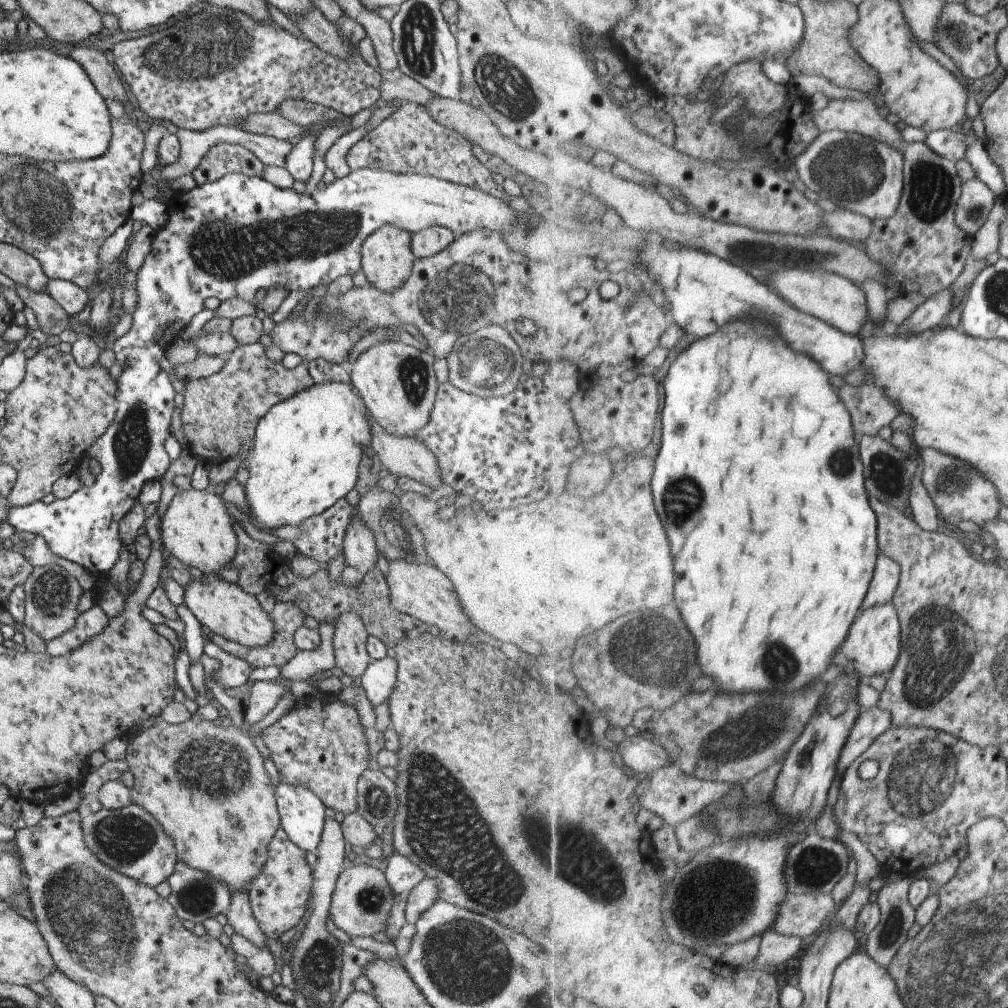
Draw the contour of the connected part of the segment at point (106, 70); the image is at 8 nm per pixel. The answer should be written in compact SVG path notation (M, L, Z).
M74 47L71 50L71 57L91 79L93 86L103 98L117 100L123 106L127 101L123 81L115 74L115 70L107 63L101 52L91 47Z

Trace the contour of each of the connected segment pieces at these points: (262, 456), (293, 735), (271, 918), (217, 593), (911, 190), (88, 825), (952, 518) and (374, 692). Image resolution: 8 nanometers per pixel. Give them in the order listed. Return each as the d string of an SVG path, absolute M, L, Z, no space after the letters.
M322 382L320 384L313 383L307 388L291 395L288 399L283 399L274 404L265 414L258 420L254 430L253 444L251 444L251 458L247 461L247 472L249 474L245 482L244 494L245 500L249 506L249 510L254 520L255 528L265 531L274 531L279 527L292 526L297 527L298 524L306 518L319 514L327 510L336 500L344 498L344 496L354 488L355 480L357 480L357 465L361 460L361 454L368 451L371 440L370 412L362 403L360 396L354 392L351 383L343 382Z
M331 694L306 697L297 701L296 705L283 714L272 725L261 731L263 744L269 750L269 759L275 765L280 778L288 785L302 786L309 789L321 802L335 812L348 815L356 812L356 782L361 773L367 769L369 750L365 743L365 727L357 717L355 728L351 726L351 705L342 703Z
M279 827L266 846L266 859L261 870L248 882L248 903L258 927L266 938L278 939L293 928L305 909L305 901L312 885L312 869L305 862L306 852L295 846Z
M196 574L183 596L183 604L205 626L208 634L222 636L247 648L264 647L274 637L274 624L269 615L261 609L253 595L243 592L236 583L230 584L218 576Z
M913 141L903 146L904 194L897 214L891 219L877 219L874 229L864 247L873 260L888 268L887 290L901 295L919 292L927 299L949 289L964 273L971 258L974 235L970 235L957 224L956 210L964 188L964 181L956 163L939 156L926 142Z
M135 803L120 809L101 808L80 818L80 827L87 848L103 864L150 887L163 882L178 861L170 836L144 808Z
M927 447L921 452L920 476L921 484L933 505L937 506L944 523L949 522L957 526L963 520L970 520L984 526L988 522L998 520L999 510L1004 506L998 488L995 488L995 484L989 480L989 477L966 460L936 448Z
M393 655L371 660L360 679L360 685L375 710L378 704L388 700L396 681L396 660Z

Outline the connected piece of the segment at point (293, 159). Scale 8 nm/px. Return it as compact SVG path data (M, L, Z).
M316 128L305 131L289 154L285 157L285 170L294 178L304 184L309 180L311 174L311 157L314 153L313 143L315 142Z

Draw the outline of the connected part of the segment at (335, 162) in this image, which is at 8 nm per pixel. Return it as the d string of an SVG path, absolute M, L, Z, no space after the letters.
M365 125L355 129L350 128L347 132L339 136L339 138L329 146L329 150L323 154L323 160L326 162L326 166L333 172L336 179L341 179L350 173L344 157L349 148L367 133L368 130Z

